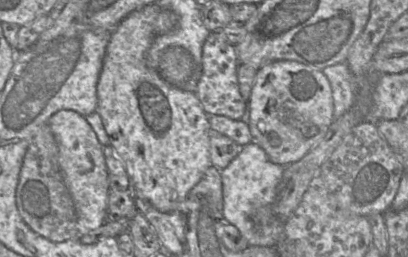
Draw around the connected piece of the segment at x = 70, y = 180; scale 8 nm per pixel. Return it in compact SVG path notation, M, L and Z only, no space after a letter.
M60 110L48 120L58 147L58 163L63 181L74 201L77 213L77 230L85 235L106 221L109 195L108 170L103 147L85 117L72 110Z

